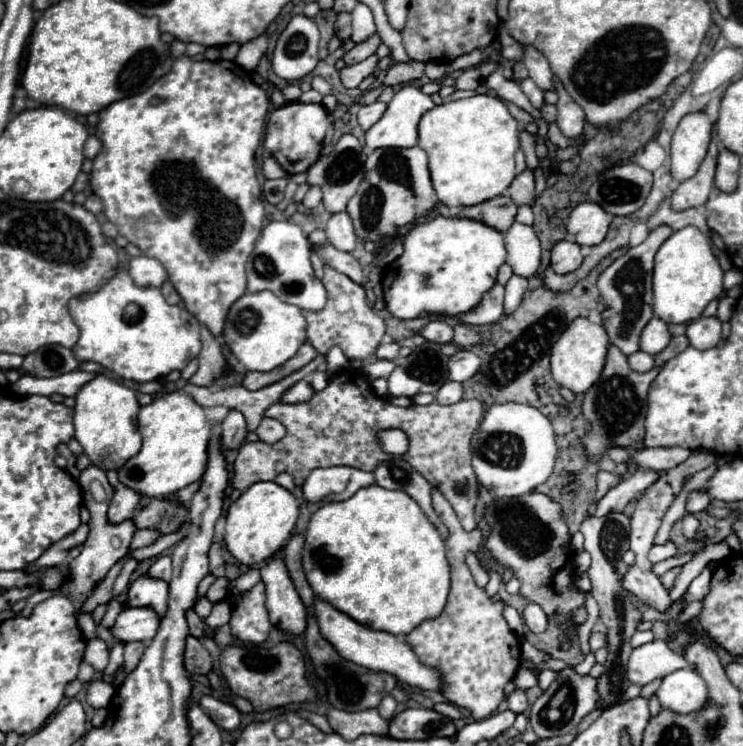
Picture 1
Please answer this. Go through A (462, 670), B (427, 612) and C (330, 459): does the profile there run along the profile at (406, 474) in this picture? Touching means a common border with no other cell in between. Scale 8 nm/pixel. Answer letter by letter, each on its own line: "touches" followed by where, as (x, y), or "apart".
A: touches (438, 515)
B: touches (416, 503)
C: touches (417, 471)

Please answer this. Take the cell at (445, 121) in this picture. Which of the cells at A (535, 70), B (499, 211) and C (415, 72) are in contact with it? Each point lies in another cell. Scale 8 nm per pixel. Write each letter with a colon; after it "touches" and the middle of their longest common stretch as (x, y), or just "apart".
A: apart
B: touches (480, 202)
C: apart

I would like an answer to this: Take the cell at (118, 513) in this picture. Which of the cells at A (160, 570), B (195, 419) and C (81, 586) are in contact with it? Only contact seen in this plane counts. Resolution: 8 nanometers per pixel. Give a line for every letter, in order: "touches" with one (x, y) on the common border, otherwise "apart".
A: apart
B: touches (129, 487)
C: touches (110, 502)

